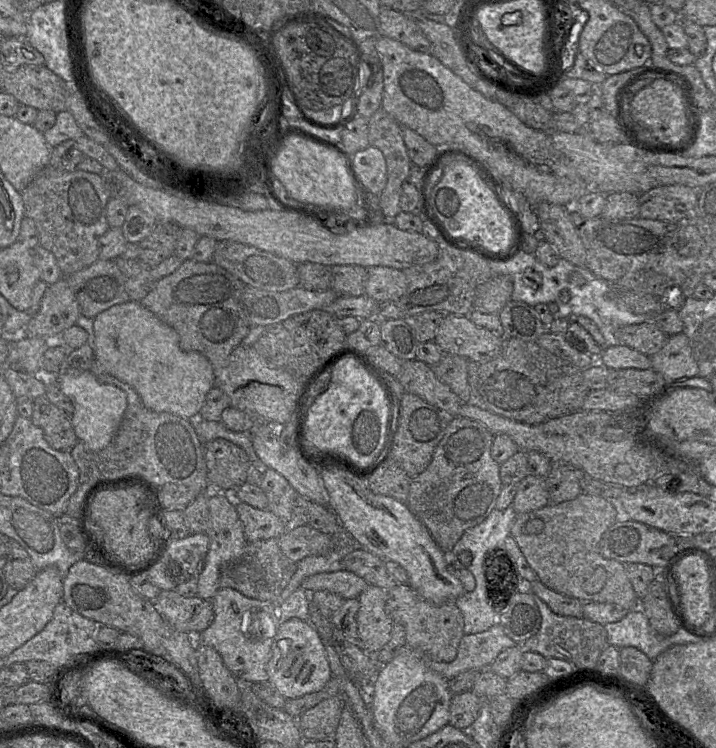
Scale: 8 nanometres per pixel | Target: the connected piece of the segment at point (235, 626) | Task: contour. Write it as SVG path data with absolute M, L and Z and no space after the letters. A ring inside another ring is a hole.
M219 588L211 602L214 619L205 630L194 635L195 641L214 648L225 666L243 685L268 681L267 664L280 626L278 605L246 597L233 588Z

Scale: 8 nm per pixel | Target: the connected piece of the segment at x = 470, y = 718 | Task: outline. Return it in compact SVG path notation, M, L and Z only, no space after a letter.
M473 691L453 695L449 708L449 724L457 729L468 732L471 725L477 719L483 702L484 699Z

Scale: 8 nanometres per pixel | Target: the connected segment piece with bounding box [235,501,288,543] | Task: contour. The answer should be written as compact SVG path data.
M235 501L235 507L248 543L279 538L288 528L268 509L260 510L241 501Z

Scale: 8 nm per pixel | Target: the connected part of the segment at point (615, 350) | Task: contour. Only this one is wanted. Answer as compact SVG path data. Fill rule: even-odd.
M623 344L608 346L604 352L596 358L595 362L599 362L608 369L634 368L645 370L652 367L651 356Z

